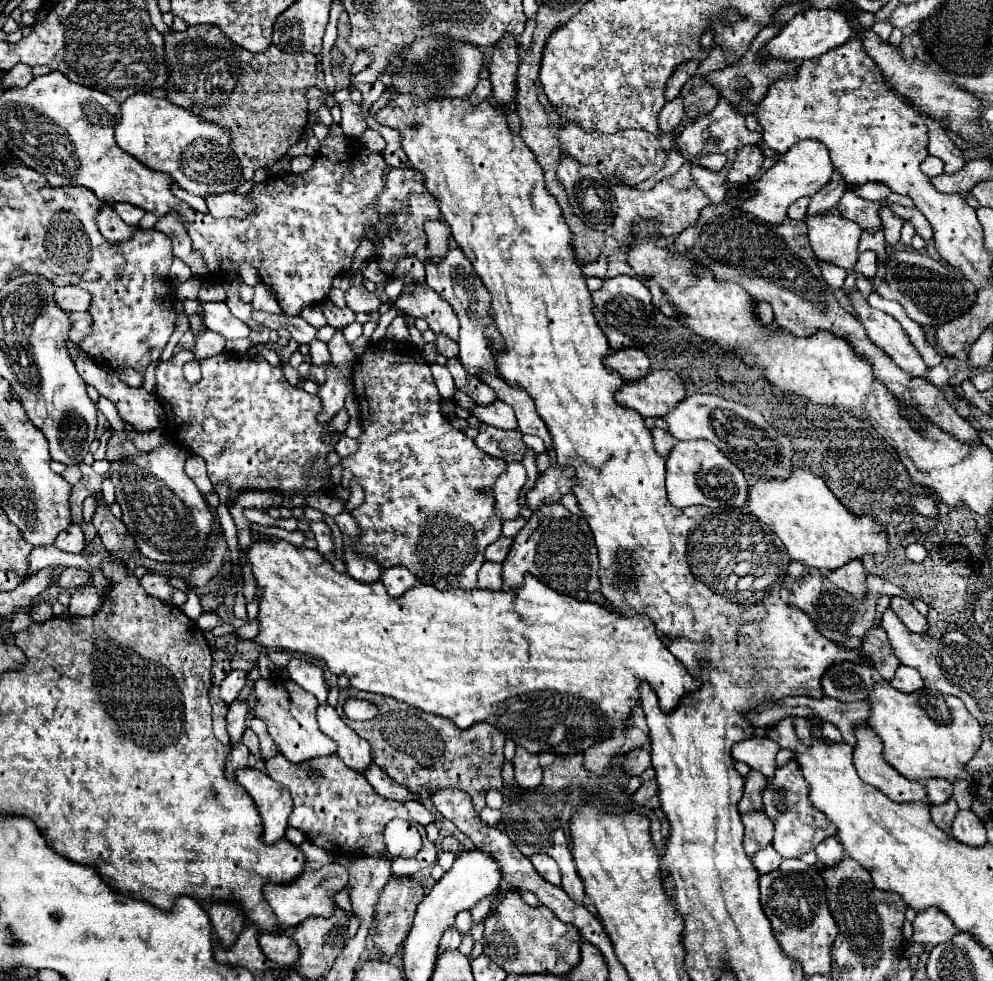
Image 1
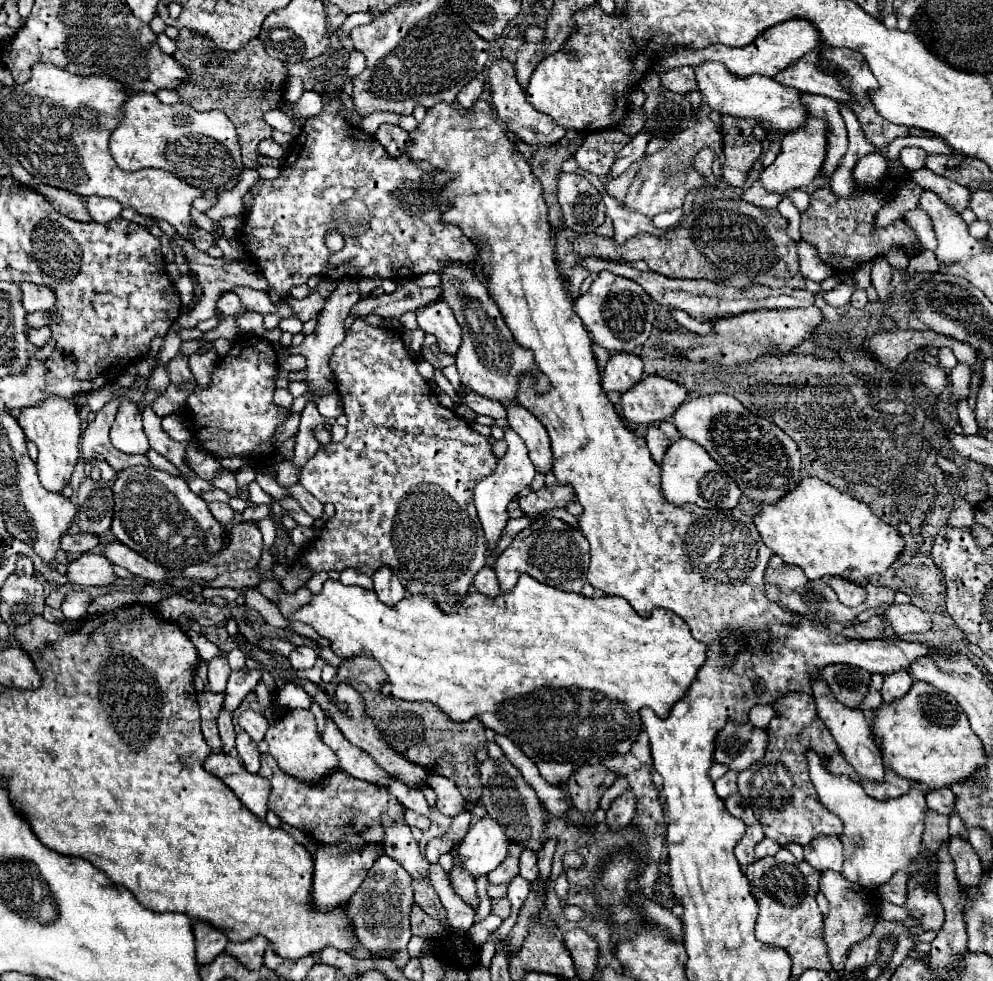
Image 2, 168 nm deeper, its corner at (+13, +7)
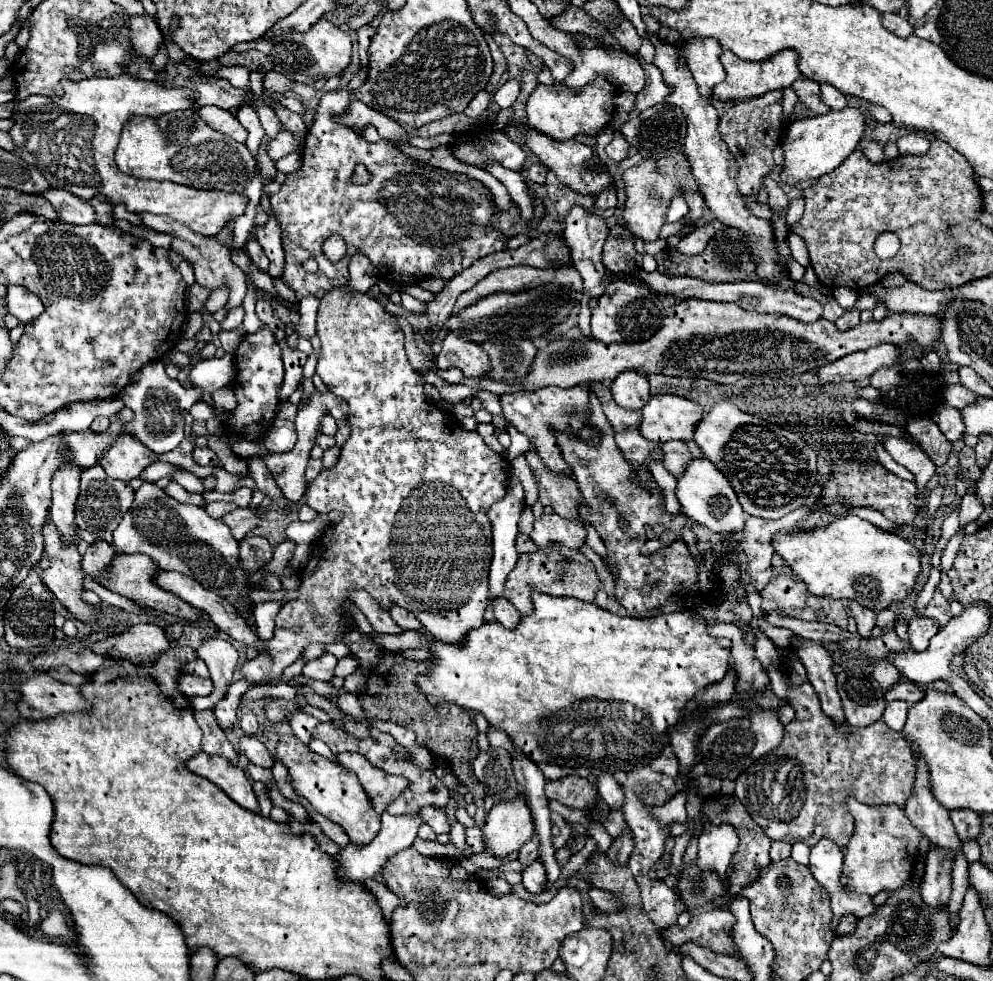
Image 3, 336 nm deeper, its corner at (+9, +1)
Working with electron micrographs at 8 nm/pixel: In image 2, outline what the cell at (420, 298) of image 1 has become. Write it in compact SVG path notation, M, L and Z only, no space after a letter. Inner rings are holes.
M436 300L418 308L416 316L418 316L418 326L426 334L434 334L438 338L438 346L444 352L456 354L460 346L460 326L444 300Z

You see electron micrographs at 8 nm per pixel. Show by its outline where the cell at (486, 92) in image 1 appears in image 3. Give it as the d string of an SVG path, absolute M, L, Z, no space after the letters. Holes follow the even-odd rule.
M482 90L480 94L474 96L474 100L472 100L472 102L468 104L468 108L464 110L464 114L470 116L470 118L478 118L488 106L490 106L490 94Z

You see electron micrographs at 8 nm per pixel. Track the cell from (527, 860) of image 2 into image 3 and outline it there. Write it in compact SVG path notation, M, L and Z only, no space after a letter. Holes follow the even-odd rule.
M532 862L524 872L522 872L522 884L530 894L540 894L546 890L546 870L542 862Z

